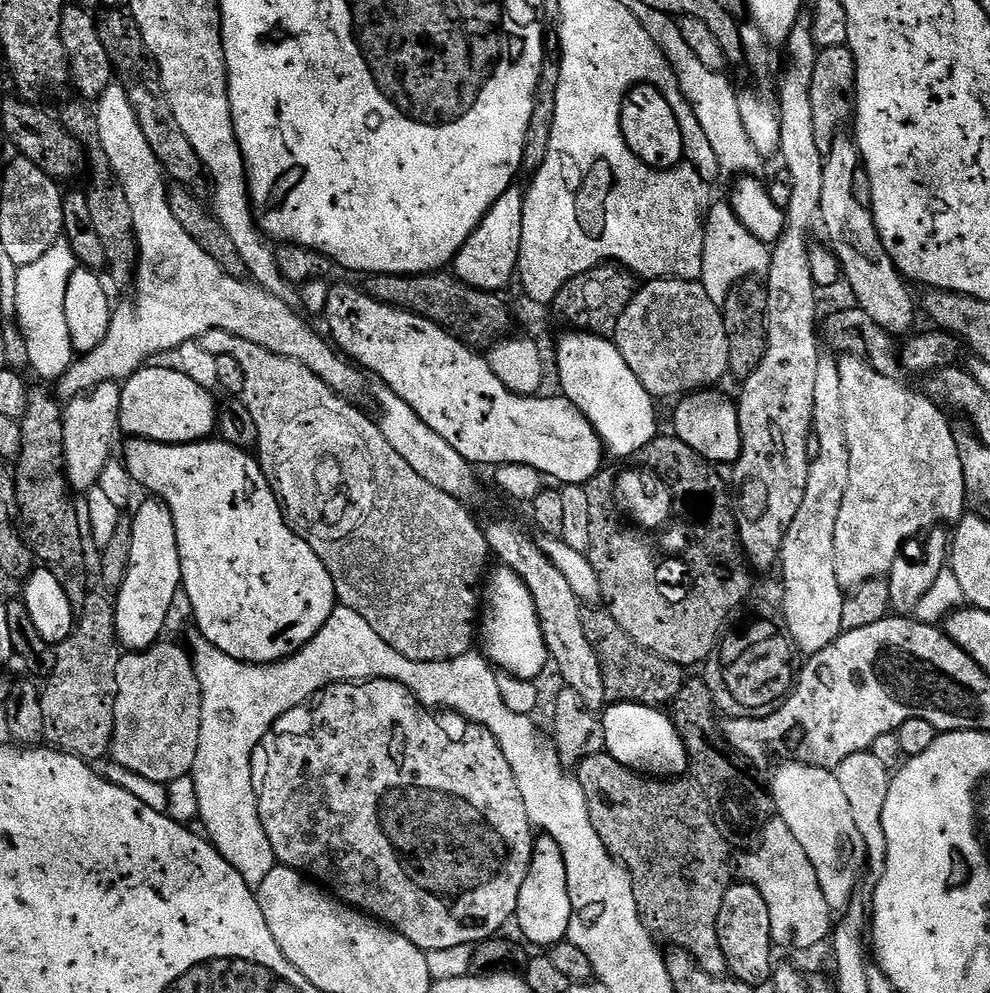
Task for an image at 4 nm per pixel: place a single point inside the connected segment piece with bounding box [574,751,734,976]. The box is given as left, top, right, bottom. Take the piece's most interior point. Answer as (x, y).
(661, 830)

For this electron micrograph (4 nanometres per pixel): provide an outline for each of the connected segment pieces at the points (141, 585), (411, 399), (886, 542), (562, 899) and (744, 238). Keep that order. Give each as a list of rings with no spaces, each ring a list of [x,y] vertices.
[[[144,498],[140,505],[135,505],[136,512],[131,513],[132,537],[130,538],[130,566],[126,574],[126,582],[115,593],[116,637],[125,649],[133,652],[145,652],[161,639],[164,627],[168,624],[168,611],[176,600],[176,592],[182,588],[182,562],[178,554],[178,534],[174,530],[174,518],[164,505],[163,499]]]
[[[336,284],[330,290],[330,298],[326,302],[326,310],[322,314],[323,319],[328,319],[328,328],[332,331],[330,340],[333,345],[349,361],[361,364],[368,372],[373,372],[379,383],[385,384],[390,390],[394,390],[394,394],[398,394],[398,398],[402,398],[402,402],[406,402],[406,406],[410,406],[410,410],[414,410],[414,414],[418,414],[418,418],[422,418],[422,422],[426,422],[426,426],[430,426],[430,430],[434,430],[434,434],[442,434],[442,438],[446,438],[446,442],[450,442],[450,446],[454,446],[454,450],[458,450],[458,454],[462,454],[462,458],[466,458],[468,463],[473,466],[479,464],[492,464],[491,466],[499,466],[502,464],[521,464],[522,466],[530,466],[534,470],[538,470],[541,476],[557,480],[557,485],[565,484],[583,484],[587,485],[588,481],[595,480],[601,475],[600,463],[606,460],[606,449],[600,435],[594,430],[594,426],[582,414],[582,410],[578,410],[578,406],[571,404],[562,394],[556,396],[544,396],[545,394],[537,394],[534,396],[519,396],[510,390],[506,390],[506,386],[502,386],[502,382],[498,382],[498,377],[494,375],[494,370],[490,370],[487,359],[479,351],[473,350],[468,345],[463,344],[458,338],[454,338],[446,328],[440,328],[434,322],[430,322],[426,318],[416,316],[413,312],[404,312],[400,308],[392,308],[388,304],[378,302],[374,298],[370,298],[359,287],[351,288],[348,284]]]
[[[844,354],[839,357],[839,362],[838,374],[842,378],[842,422],[846,422],[846,442],[850,446],[850,482],[846,482],[846,494],[842,498],[842,510],[838,510],[838,522],[834,522],[834,574],[838,578],[840,588],[851,590],[867,580],[887,577],[894,562],[905,551],[906,545],[915,541],[921,534],[943,525],[945,523],[943,520],[952,520],[951,522],[963,520],[966,515],[966,503],[962,460],[955,444],[954,428],[952,424],[948,425],[946,417],[940,416],[941,405],[928,399],[923,391],[911,392],[906,385],[899,384],[901,382],[899,379],[878,374],[868,365],[867,360],[859,360],[856,356]]]
[[[540,834],[535,837],[532,849],[532,861],[528,867],[528,876],[522,882],[522,890],[518,894],[518,906],[514,917],[514,924],[520,927],[520,932],[532,944],[537,944],[537,949],[547,950],[553,944],[565,943],[572,917],[572,907],[570,906],[570,894],[568,893],[568,883],[566,882],[566,866],[564,865],[564,855],[554,842],[554,838]]]
[[[713,203],[704,221],[704,253],[702,254],[702,274],[699,283],[715,304],[723,305],[725,298],[736,284],[744,280],[760,278],[767,273],[772,253],[769,245],[763,244],[752,233],[753,229],[744,224],[731,203]]]

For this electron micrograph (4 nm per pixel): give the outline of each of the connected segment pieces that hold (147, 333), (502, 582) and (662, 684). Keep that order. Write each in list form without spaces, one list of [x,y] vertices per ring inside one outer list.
[[[113,82],[109,88],[95,101],[94,111],[98,122],[100,144],[106,150],[106,158],[112,167],[113,177],[118,181],[118,187],[126,194],[130,202],[130,210],[134,210],[134,230],[140,251],[140,260],[136,263],[134,289],[136,301],[132,308],[117,307],[112,313],[110,330],[106,338],[96,349],[73,359],[71,366],[58,381],[59,395],[64,398],[83,396],[92,392],[98,386],[123,382],[133,376],[139,368],[149,363],[151,356],[159,352],[175,353],[186,342],[199,340],[206,330],[226,330],[230,334],[238,334],[238,338],[246,338],[246,342],[254,342],[274,354],[282,354],[286,358],[294,358],[304,366],[310,366],[326,386],[333,388],[337,394],[352,394],[360,388],[360,380],[352,373],[352,367],[333,347],[327,339],[324,340],[303,320],[305,317],[292,309],[293,305],[270,294],[255,282],[245,282],[226,274],[206,250],[178,223],[174,218],[174,210],[170,210],[168,201],[169,185],[166,183],[164,169],[161,168],[150,142],[146,142],[146,134],[142,134],[142,126],[136,117],[134,106],[128,97],[127,87],[123,83]]]
[[[503,566],[497,567],[497,569],[492,585],[489,588],[487,585],[486,591],[482,596],[482,623],[479,625],[478,632],[482,637],[482,644],[484,640],[483,655],[499,671],[508,672],[511,676],[517,676],[523,680],[535,681],[537,679],[536,676],[543,674],[544,667],[549,667],[550,657],[542,634],[542,626],[538,622],[534,600],[530,598],[530,592],[526,590],[526,586],[520,580],[520,576],[514,574],[514,570]]]
[[[596,610],[585,611],[582,630],[586,630],[586,639],[590,641],[590,646],[594,646],[594,654],[598,654],[598,666],[602,670],[602,686],[606,686],[606,701],[614,704],[641,704],[661,710],[667,709],[685,686],[685,669],[674,662],[666,662],[666,658],[658,658],[642,646],[638,646],[638,642],[634,642],[634,638],[630,638],[630,634],[626,634],[626,630],[618,626],[618,622],[614,622],[614,618],[607,610],[592,611]]]

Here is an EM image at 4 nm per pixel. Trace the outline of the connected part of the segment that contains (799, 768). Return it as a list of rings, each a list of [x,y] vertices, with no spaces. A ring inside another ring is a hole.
[[[795,762],[781,765],[770,783],[775,815],[790,826],[794,838],[798,838],[798,843],[806,850],[806,858],[810,858],[810,866],[814,866],[818,874],[818,886],[822,886],[829,908],[843,909],[853,899],[856,871],[866,864],[862,834],[858,834],[858,822],[854,822],[854,813],[846,802],[846,794],[831,768]]]

